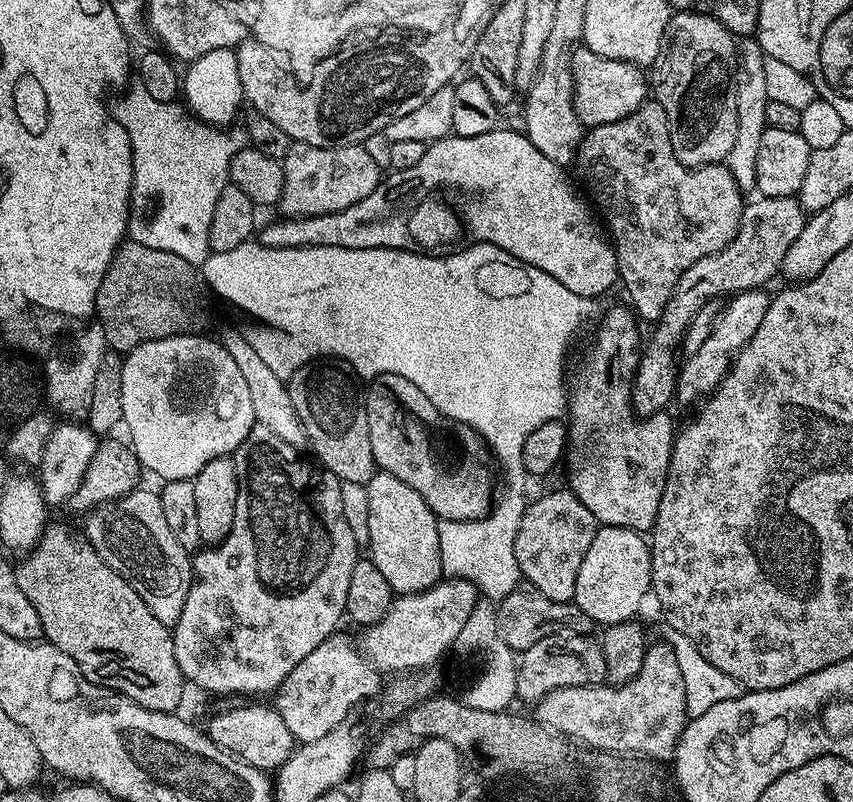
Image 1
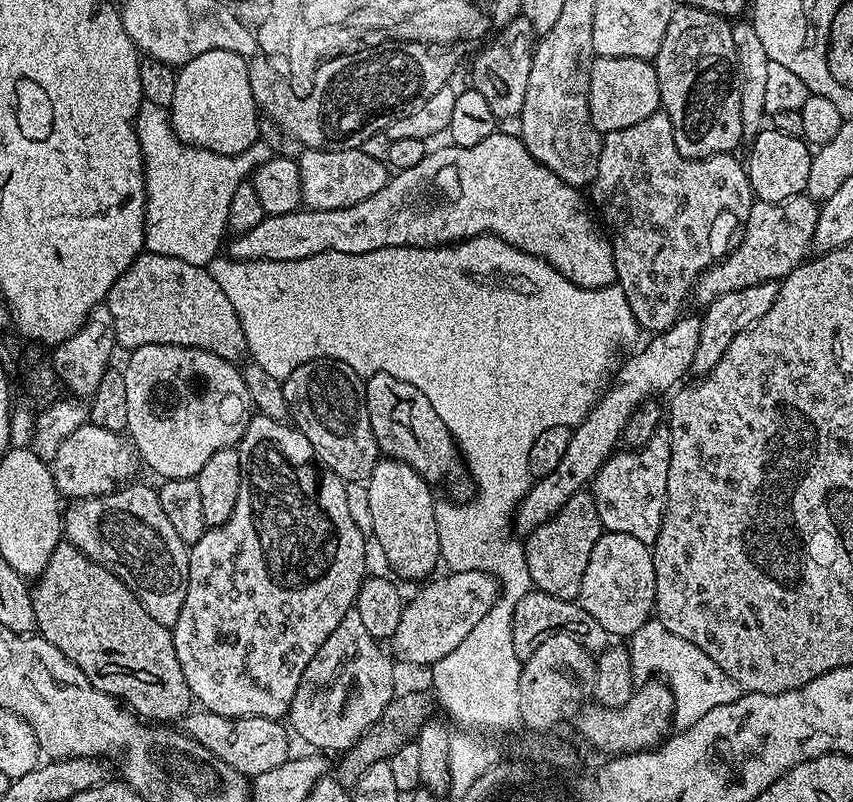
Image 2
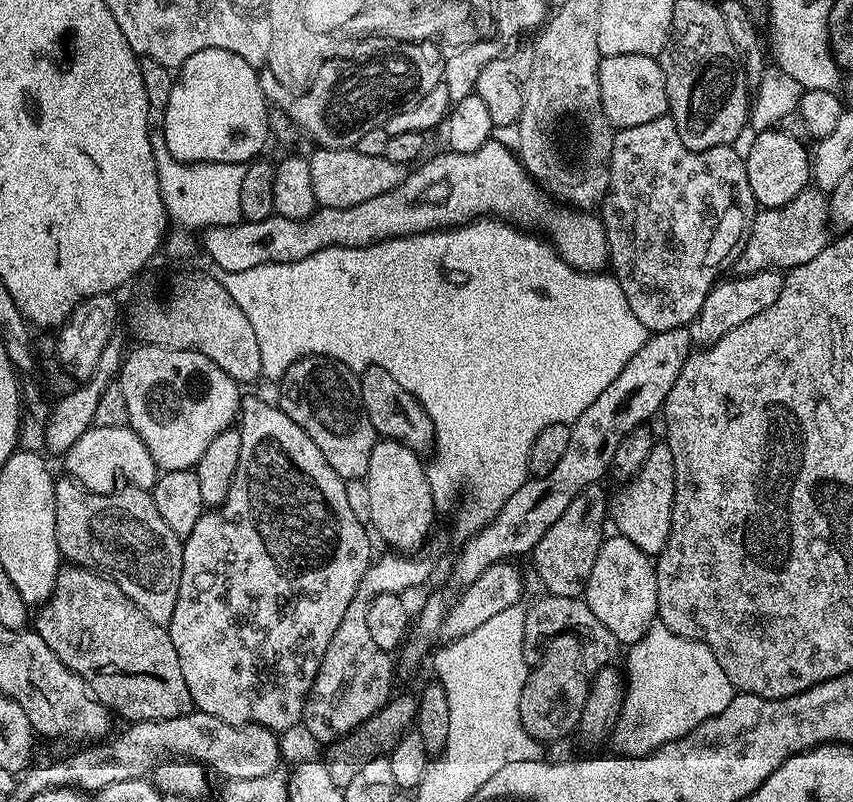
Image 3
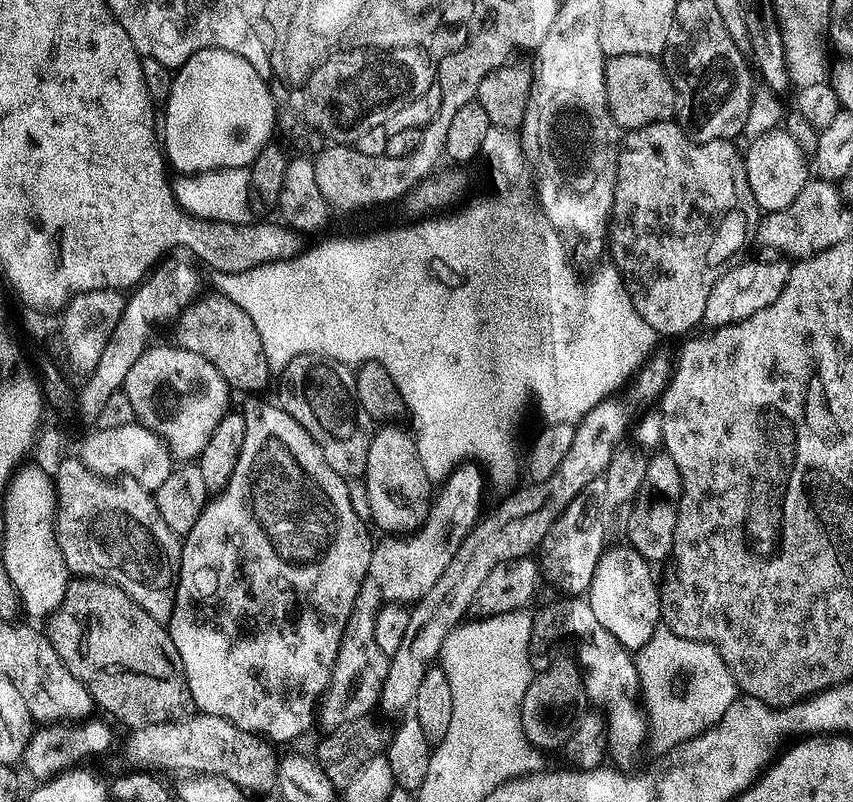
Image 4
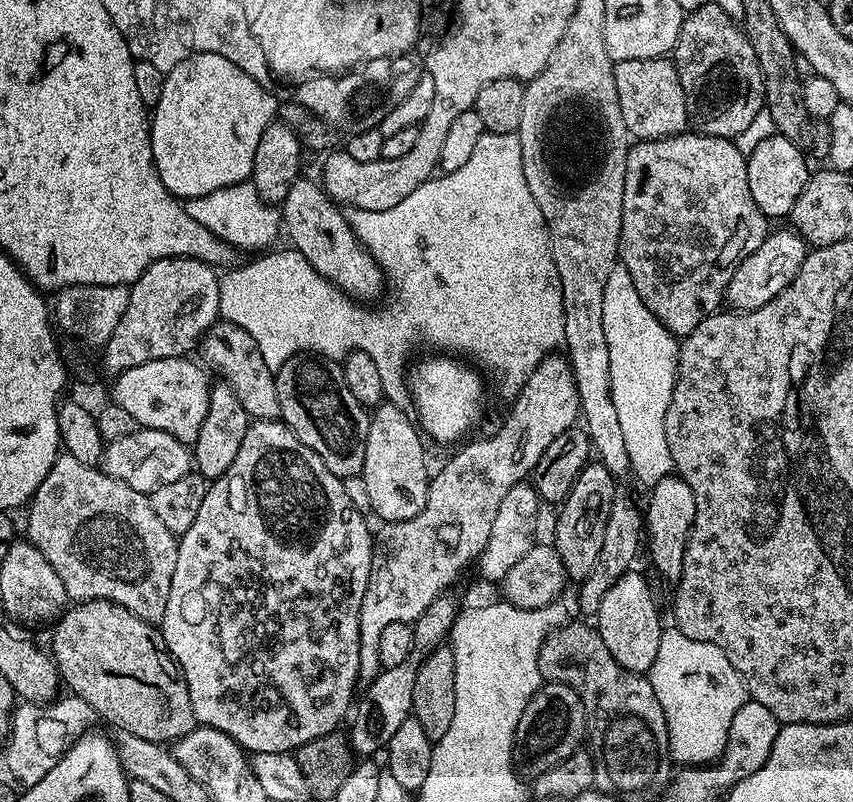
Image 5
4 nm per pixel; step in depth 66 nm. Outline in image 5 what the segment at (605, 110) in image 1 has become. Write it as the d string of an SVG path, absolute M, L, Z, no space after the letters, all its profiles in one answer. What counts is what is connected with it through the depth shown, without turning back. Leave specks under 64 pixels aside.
M671 59L659 60L618 60L612 73L614 86L618 86L618 106L622 106L622 122L626 122L629 137L636 140L661 140L667 136L676 136L689 127L686 110L686 94L678 78L678 70Z

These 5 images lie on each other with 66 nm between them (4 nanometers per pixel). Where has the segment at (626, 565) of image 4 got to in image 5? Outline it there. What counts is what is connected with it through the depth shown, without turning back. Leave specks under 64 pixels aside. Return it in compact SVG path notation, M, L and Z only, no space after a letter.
M636 570L627 571L606 590L600 608L595 612L594 624L618 666L628 672L647 674L658 655L662 623L652 590Z

